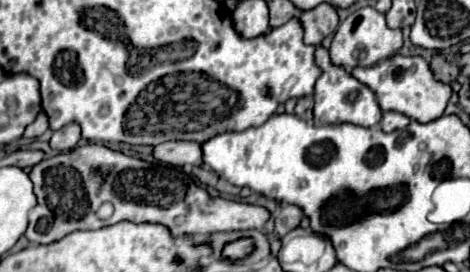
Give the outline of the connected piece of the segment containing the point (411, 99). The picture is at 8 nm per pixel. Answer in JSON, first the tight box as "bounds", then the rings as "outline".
{"bounds":[350,54,452,122],"outline":[[[396,54],[370,68],[352,68],[350,74],[376,94],[376,100],[380,102],[382,110],[396,110],[396,112],[408,114],[412,120],[418,120],[418,122],[430,122],[432,118],[442,116],[452,94],[448,84],[434,80],[432,70],[428,68],[428,62],[422,60],[420,56]]]}

